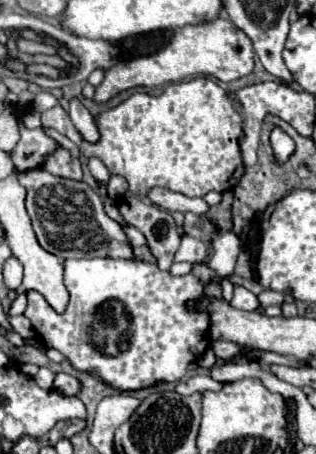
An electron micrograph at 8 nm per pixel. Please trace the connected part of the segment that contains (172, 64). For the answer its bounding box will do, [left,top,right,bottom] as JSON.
[92,16,254,104]

